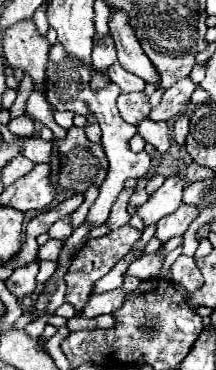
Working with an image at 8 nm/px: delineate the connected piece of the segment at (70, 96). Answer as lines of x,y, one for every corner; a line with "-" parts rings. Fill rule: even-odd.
59,42
51,48
51,52
49,52
49,66
47,66
47,100
49,100
49,104
51,104
53,110
71,110
71,112
83,114
83,116
89,114
89,112
93,112
93,114
97,116
99,126
101,126
101,132
103,132
101,144
103,144
105,154
107,154
107,160
109,160
109,172
107,172
107,178
105,178
105,182
103,182
103,186
101,186
101,190
99,190
99,196
97,196
95,204
89,208
89,214
87,214
85,222
83,222
79,228
75,228
75,232
65,240
65,244
63,244
63,248
61,248
61,254
59,254
59,258
57,258
57,270
55,270
55,274
43,284
43,288
41,288
41,292
39,292
39,296
37,296
37,300
35,300
35,304
33,304
33,308
31,308
35,314
45,314
47,304
49,304
51,296
53,296
55,290
57,290
57,282
63,280
65,272
69,270
69,264
71,264
73,254
83,246
85,238
89,236
89,232
91,232
93,228
105,224
105,220
109,218
109,212
111,212
113,202
117,200
119,192
125,188
125,182
127,182
129,178
141,178
141,176
149,170
149,162
151,162
151,158
149,158
147,152
135,154
135,152
131,152
131,148
129,148
129,140
133,138
133,134
137,132
137,128
131,126
131,124
127,124
125,120
121,120
121,116
119,116
119,112
117,112
115,100
117,100
117,96
121,94
121,90
117,88
117,84
109,84
107,88
95,92
95,90
89,88
89,78
91,78
91,68
85,66
83,62
79,62
79,60
73,60
73,56
69,56
69,54
63,50
63,46
61,46

